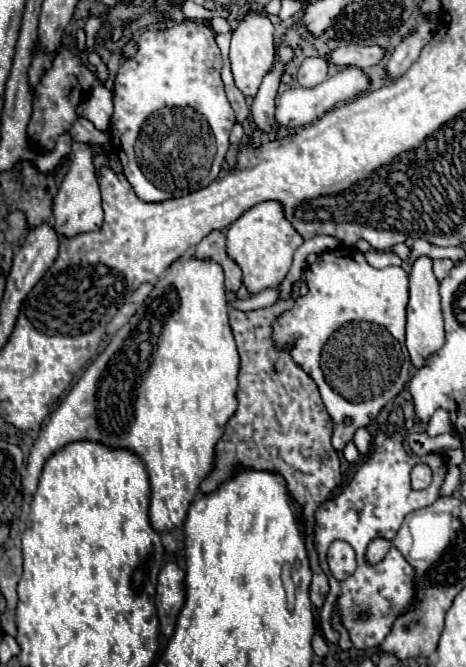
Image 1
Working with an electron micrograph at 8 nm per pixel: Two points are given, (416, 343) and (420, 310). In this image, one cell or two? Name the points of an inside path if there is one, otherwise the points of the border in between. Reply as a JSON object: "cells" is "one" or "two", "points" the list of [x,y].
{"cells":"one","points":[[412,327]]}

